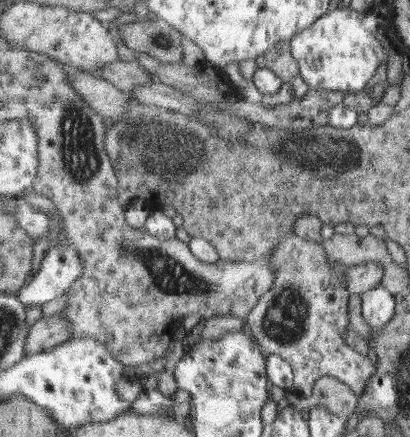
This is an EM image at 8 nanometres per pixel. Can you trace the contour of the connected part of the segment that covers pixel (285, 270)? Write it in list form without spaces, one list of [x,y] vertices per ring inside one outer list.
[[[296,233],[285,236],[276,246],[272,256],[272,267],[278,271],[274,288],[260,300],[256,309],[247,317],[249,332],[260,340],[264,351],[269,354],[283,355],[294,368],[296,389],[312,395],[312,387],[317,379],[324,376],[335,377],[352,388],[360,397],[367,387],[367,382],[375,375],[377,365],[372,363],[367,354],[360,355],[344,341],[344,332],[348,330],[348,289],[342,267],[328,257],[322,243],[304,238]]]

